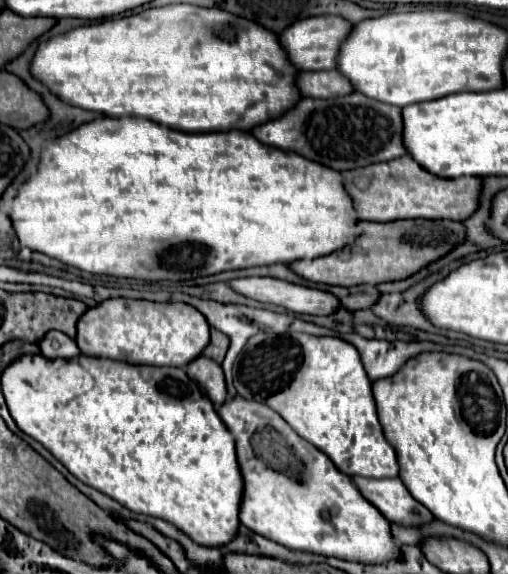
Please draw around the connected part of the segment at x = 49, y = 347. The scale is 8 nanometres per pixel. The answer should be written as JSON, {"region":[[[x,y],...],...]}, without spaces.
{"region":[[[49,332],[41,344],[41,354],[49,360],[57,360],[57,358],[63,358],[63,360],[71,360],[71,358],[77,358],[81,356],[81,350],[77,348],[75,342],[71,342],[69,336],[63,336],[61,332]]]}

